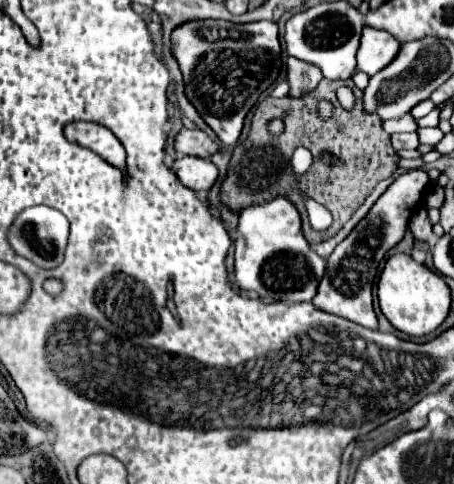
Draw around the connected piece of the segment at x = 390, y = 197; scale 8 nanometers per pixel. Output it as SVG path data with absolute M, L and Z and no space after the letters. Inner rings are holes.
M412 170L402 174L378 198L378 202L370 208L368 216L362 222L358 222L358 226L330 254L326 264L326 274L318 286L318 294L312 300L316 308L352 320L370 330L378 330L378 318L372 308L372 282L376 278L378 264L382 262L384 254L404 238L404 232L408 228L408 218L424 198L428 184L430 184L428 172ZM370 224L374 224L374 228L370 228Z

